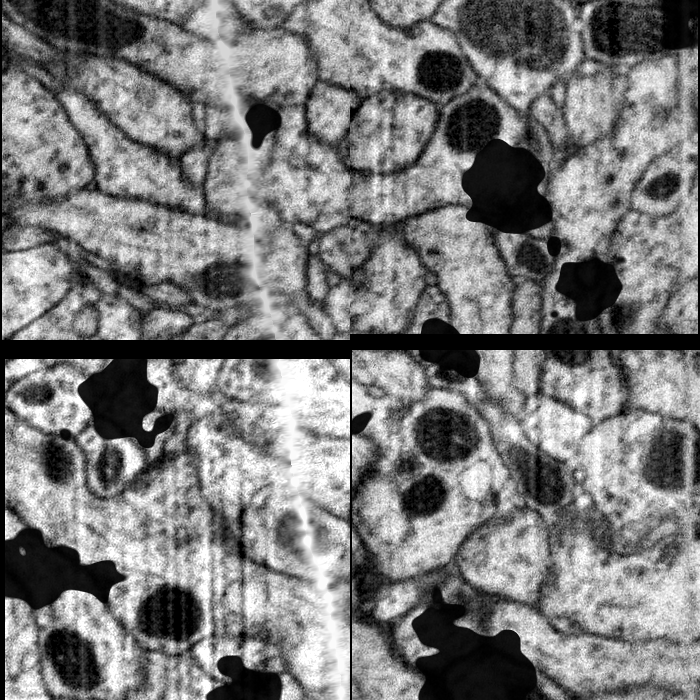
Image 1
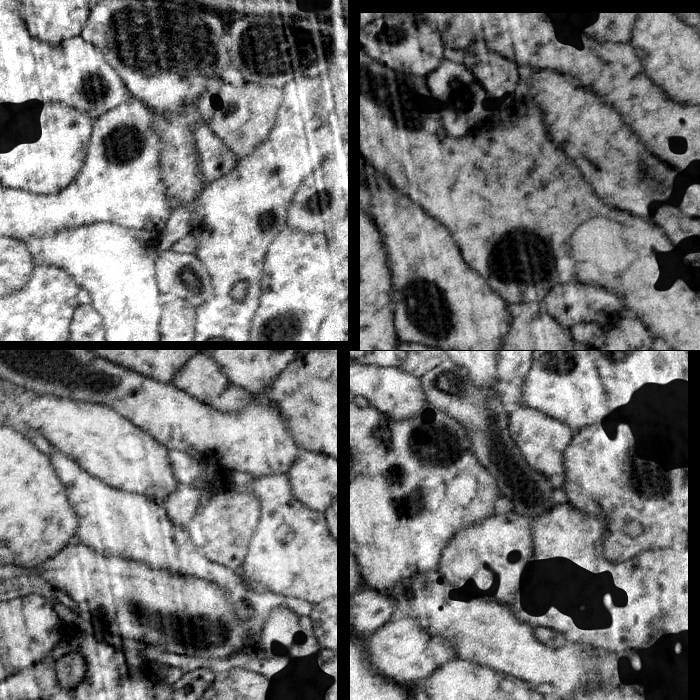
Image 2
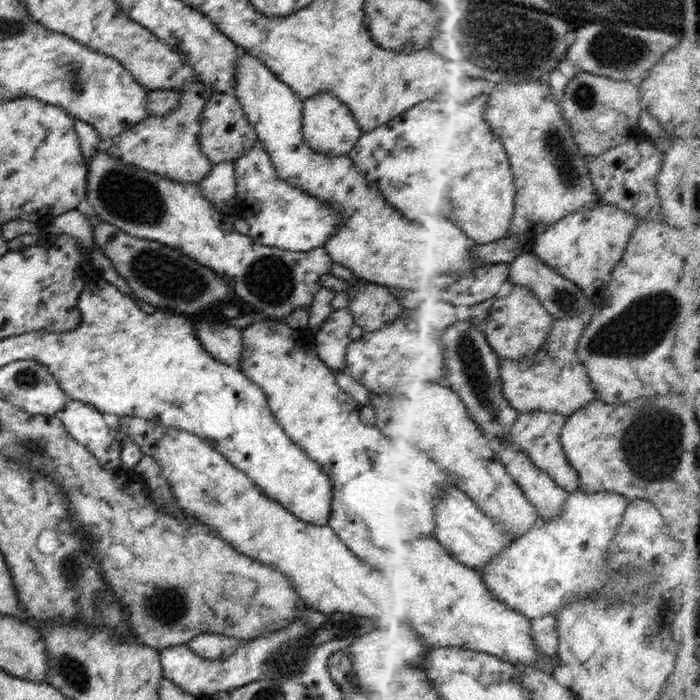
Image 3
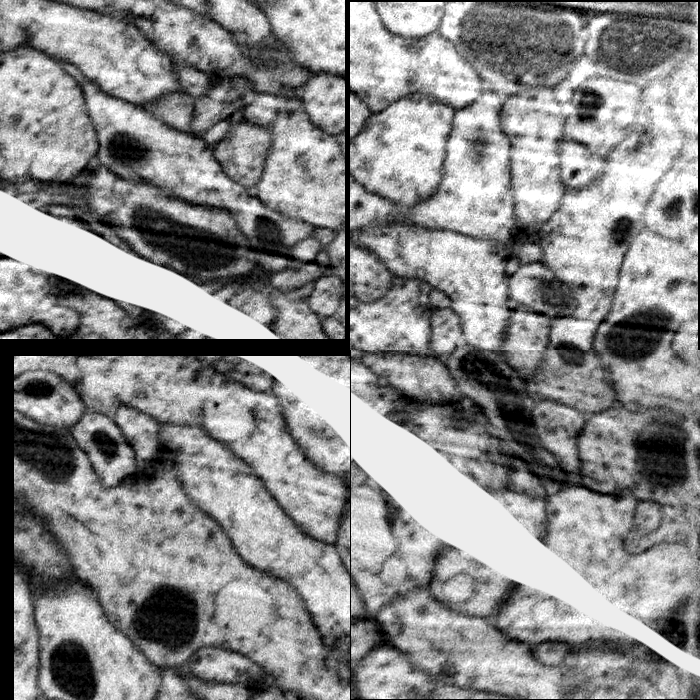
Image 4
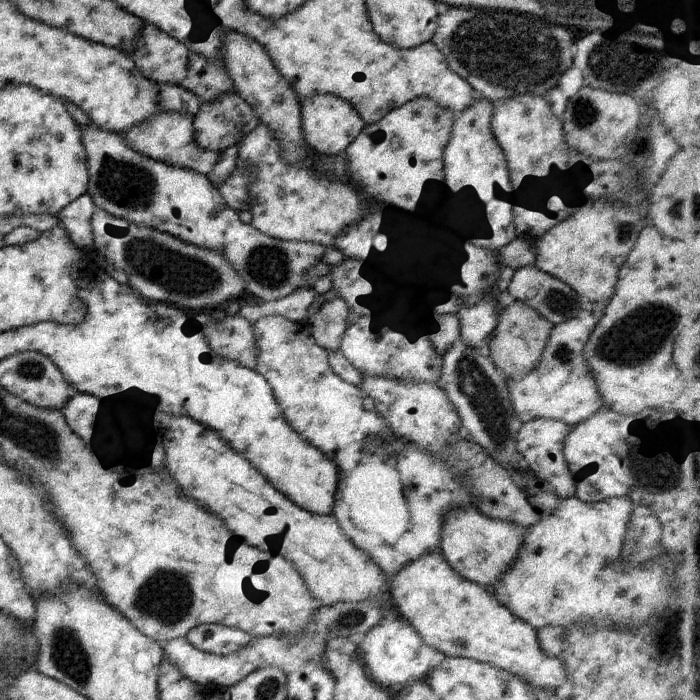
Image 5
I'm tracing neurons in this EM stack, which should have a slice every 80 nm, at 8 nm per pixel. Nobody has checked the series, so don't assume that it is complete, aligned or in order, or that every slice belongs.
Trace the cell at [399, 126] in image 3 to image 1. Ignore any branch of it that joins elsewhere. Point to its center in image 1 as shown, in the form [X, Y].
[402, 123]

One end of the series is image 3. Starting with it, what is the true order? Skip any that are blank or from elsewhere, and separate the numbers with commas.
3, 5, 4, 2, 1

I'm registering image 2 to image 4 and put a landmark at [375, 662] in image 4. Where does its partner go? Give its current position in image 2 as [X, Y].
[380, 634]

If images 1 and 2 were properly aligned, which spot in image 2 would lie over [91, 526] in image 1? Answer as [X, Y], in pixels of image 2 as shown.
[443, 170]

